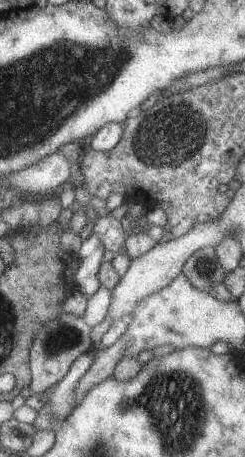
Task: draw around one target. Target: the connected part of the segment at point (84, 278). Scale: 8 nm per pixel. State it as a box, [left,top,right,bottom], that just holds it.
[73,234,105,298]

